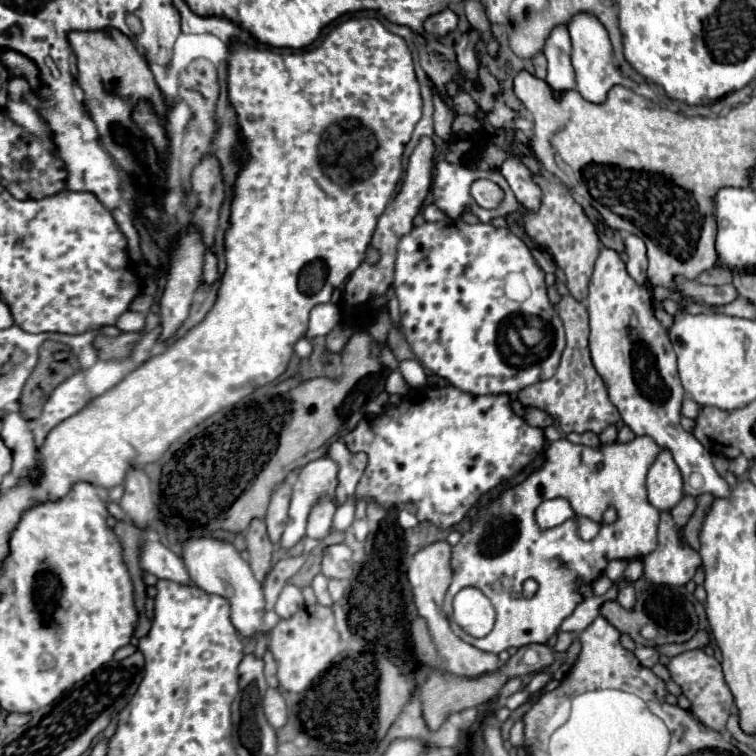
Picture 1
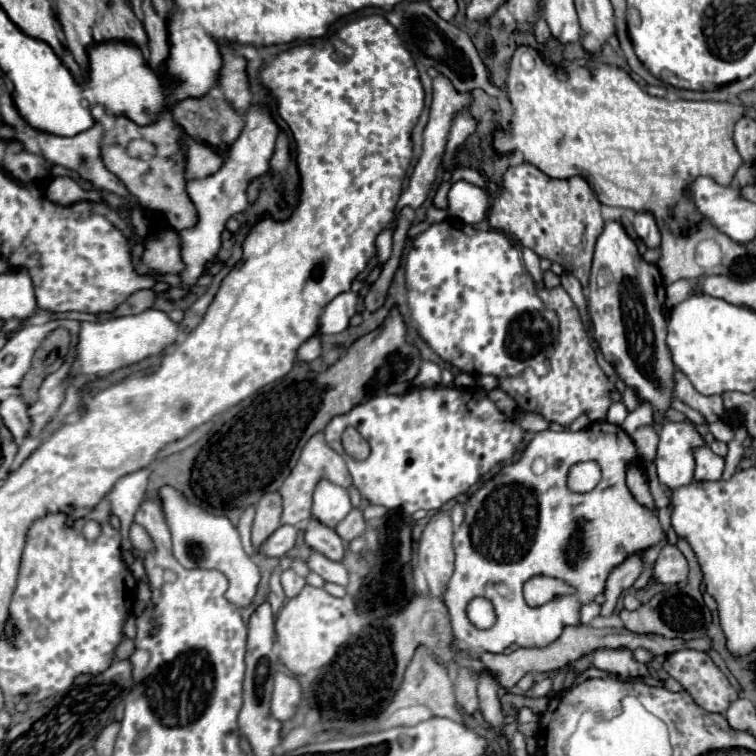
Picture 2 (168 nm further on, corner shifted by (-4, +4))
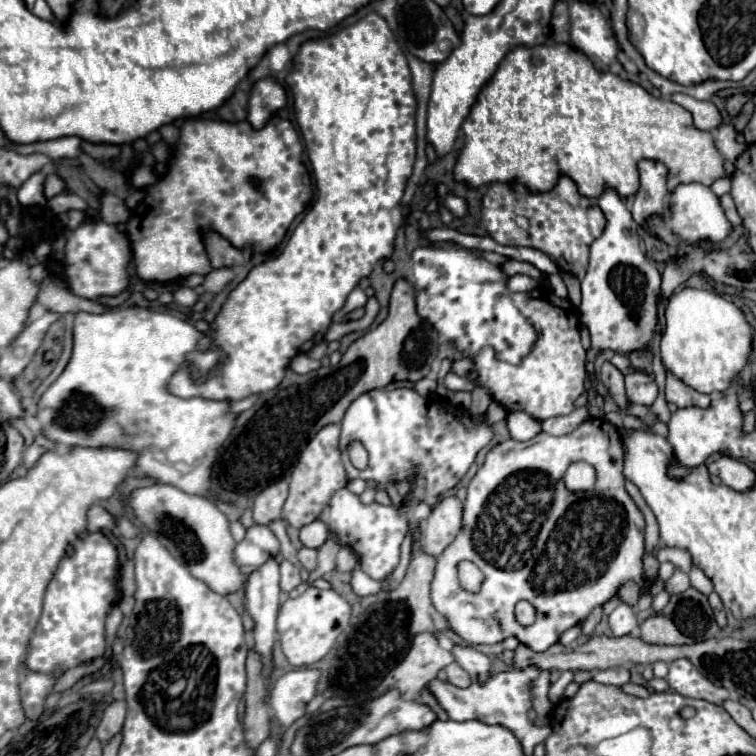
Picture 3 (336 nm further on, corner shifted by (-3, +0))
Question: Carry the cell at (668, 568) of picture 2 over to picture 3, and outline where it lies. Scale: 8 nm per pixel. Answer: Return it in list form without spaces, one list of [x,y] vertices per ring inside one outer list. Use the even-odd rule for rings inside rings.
[[[677,567],[675,573],[665,581],[665,591],[669,595],[677,595],[683,593],[685,589],[689,589],[689,575]]]

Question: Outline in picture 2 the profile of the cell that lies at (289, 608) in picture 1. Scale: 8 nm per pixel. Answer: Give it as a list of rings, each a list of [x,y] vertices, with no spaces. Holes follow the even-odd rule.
[[[292,569],[282,571],[282,587],[284,587],[284,593],[286,593],[288,599],[290,599],[290,597],[296,597],[296,595],[302,591],[304,585],[306,585],[304,577],[296,575]]]

